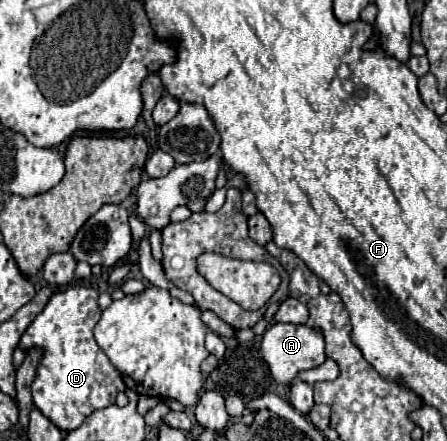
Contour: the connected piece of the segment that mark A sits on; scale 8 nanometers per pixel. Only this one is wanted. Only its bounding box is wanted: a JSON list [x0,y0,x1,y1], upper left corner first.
[262,323,324,385]

